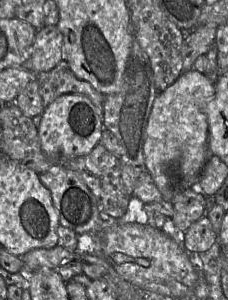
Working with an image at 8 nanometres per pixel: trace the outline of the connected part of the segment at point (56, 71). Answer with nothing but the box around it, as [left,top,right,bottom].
[34,59,105,118]

